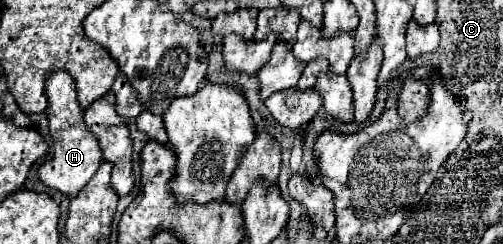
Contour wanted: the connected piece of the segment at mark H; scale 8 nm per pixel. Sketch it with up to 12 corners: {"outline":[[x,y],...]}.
{"outline":[[53,72],[45,88],[53,140],[39,166],[45,186],[75,196],[103,162],[83,122],[75,80]]}

